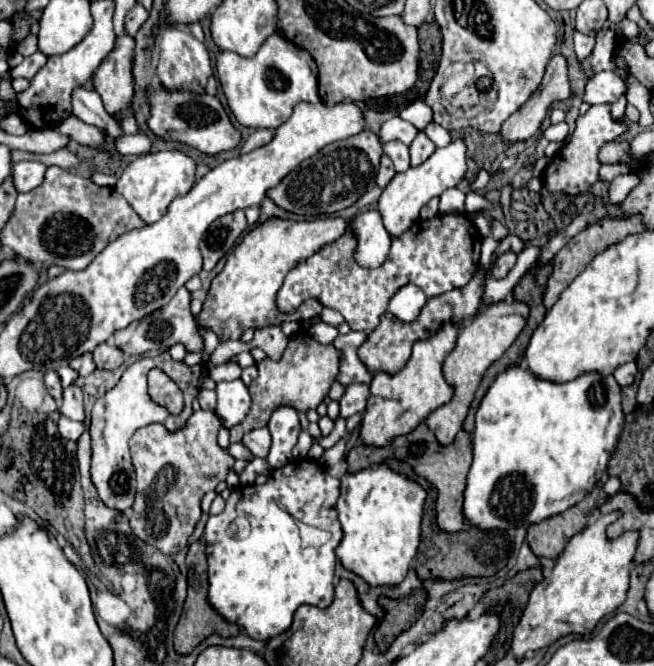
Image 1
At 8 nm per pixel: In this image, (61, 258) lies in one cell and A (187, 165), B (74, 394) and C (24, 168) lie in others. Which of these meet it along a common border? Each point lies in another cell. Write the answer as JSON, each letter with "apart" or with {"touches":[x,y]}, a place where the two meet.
{"A":{"touches":[130,205]},"B":"apart","C":{"touches":[38,185]}}

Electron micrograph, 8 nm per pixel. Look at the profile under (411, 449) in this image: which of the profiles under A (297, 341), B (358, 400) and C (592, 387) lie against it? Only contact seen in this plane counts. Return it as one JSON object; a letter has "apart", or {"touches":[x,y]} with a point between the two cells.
{"A":"apart","B":"apart","C":{"touches":[466,481]}}

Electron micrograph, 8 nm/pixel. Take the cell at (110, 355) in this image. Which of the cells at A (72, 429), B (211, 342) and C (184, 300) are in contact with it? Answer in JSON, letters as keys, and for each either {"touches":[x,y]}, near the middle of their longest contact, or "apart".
{"A":"apart","B":"apart","C":{"touches":[118,347]}}

